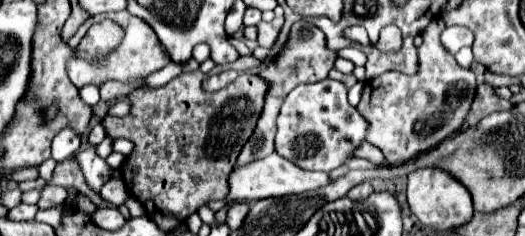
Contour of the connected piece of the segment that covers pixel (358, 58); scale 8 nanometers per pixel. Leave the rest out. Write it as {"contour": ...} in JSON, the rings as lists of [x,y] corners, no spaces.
{"contour":[[[355,47],[341,49],[341,51],[339,51],[339,57],[345,57],[345,59],[349,59],[349,61],[353,61],[355,65],[361,65],[361,67],[367,63],[365,53],[361,53],[361,51],[359,51],[359,49],[355,49]]]}

